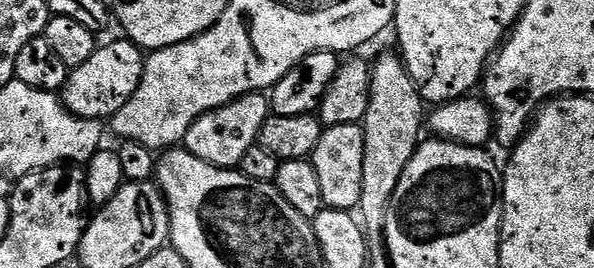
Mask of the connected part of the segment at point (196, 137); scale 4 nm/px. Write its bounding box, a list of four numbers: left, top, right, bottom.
[186,92,270,167]

